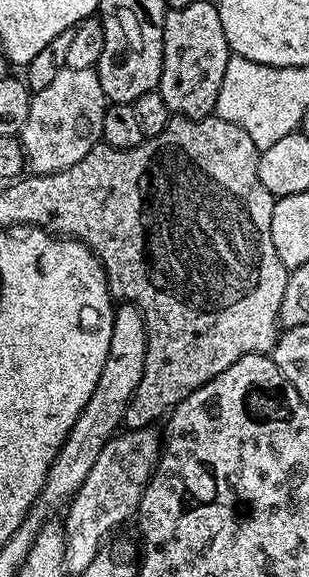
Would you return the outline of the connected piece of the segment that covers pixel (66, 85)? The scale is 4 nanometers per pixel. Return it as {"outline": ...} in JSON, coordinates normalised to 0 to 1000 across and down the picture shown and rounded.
{"outline":[[[207,118],[178,128],[165,149],[104,161],[100,192],[87,211],[61,231],[68,255],[81,258],[81,282],[97,300],[162,305],[172,298],[243,288],[256,274],[282,267],[311,250],[330,248],[333,198],[346,175],[333,149],[320,149],[311,118],[230,121]]]}

